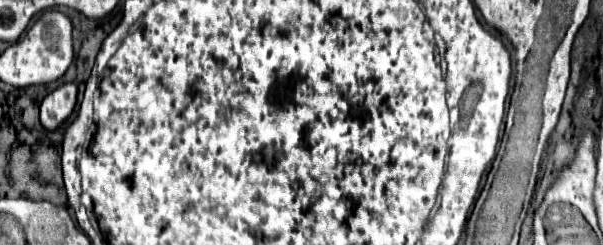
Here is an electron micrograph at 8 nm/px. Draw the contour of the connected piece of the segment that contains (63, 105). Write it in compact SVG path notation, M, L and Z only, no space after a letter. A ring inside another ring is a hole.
M65 82L51 90L41 102L41 124L47 130L55 130L69 114L73 112L77 102L77 86L73 82Z

